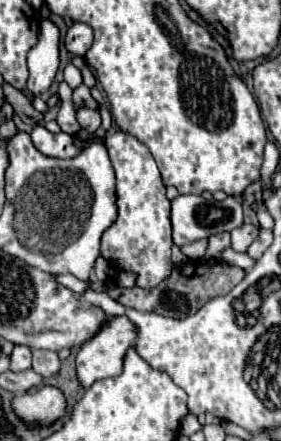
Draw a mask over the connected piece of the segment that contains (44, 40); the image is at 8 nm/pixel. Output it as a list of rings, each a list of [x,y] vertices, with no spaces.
[[[41,19],[39,41],[27,55],[29,81],[27,89],[33,95],[47,91],[59,69],[59,27],[51,19]]]

